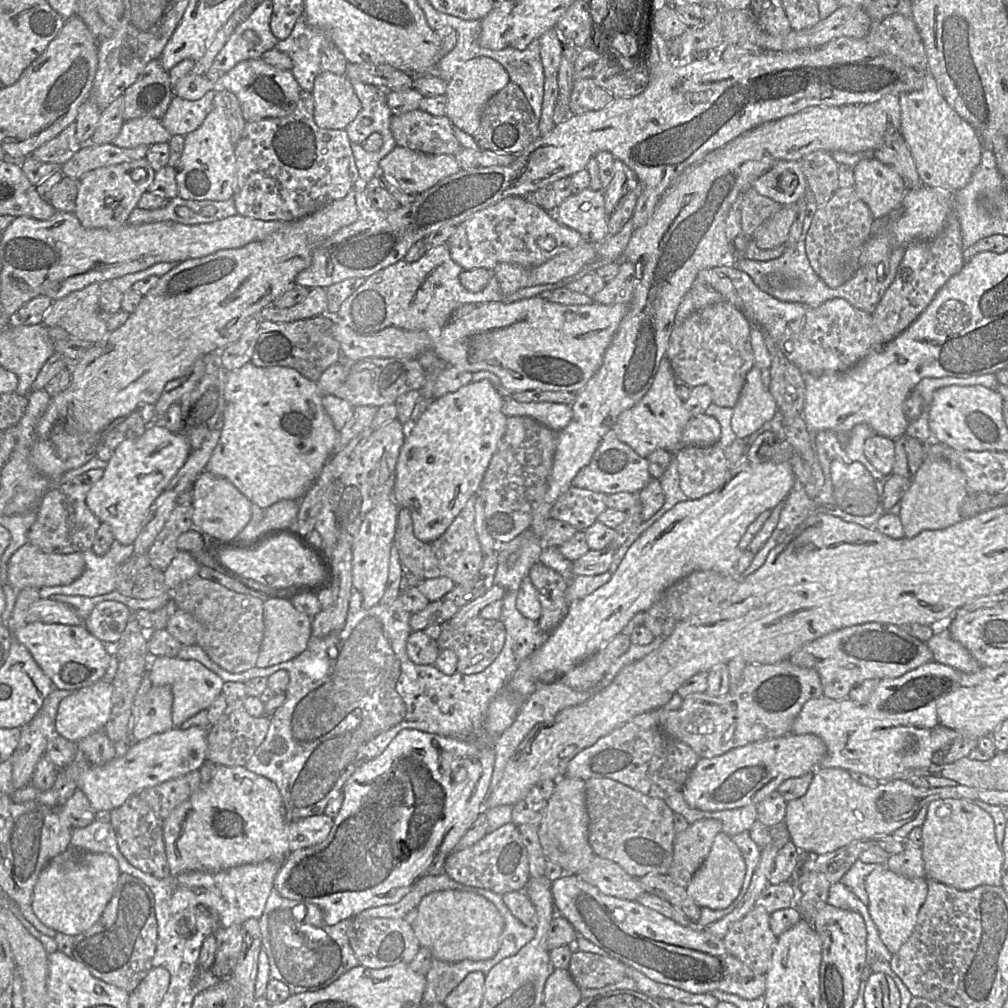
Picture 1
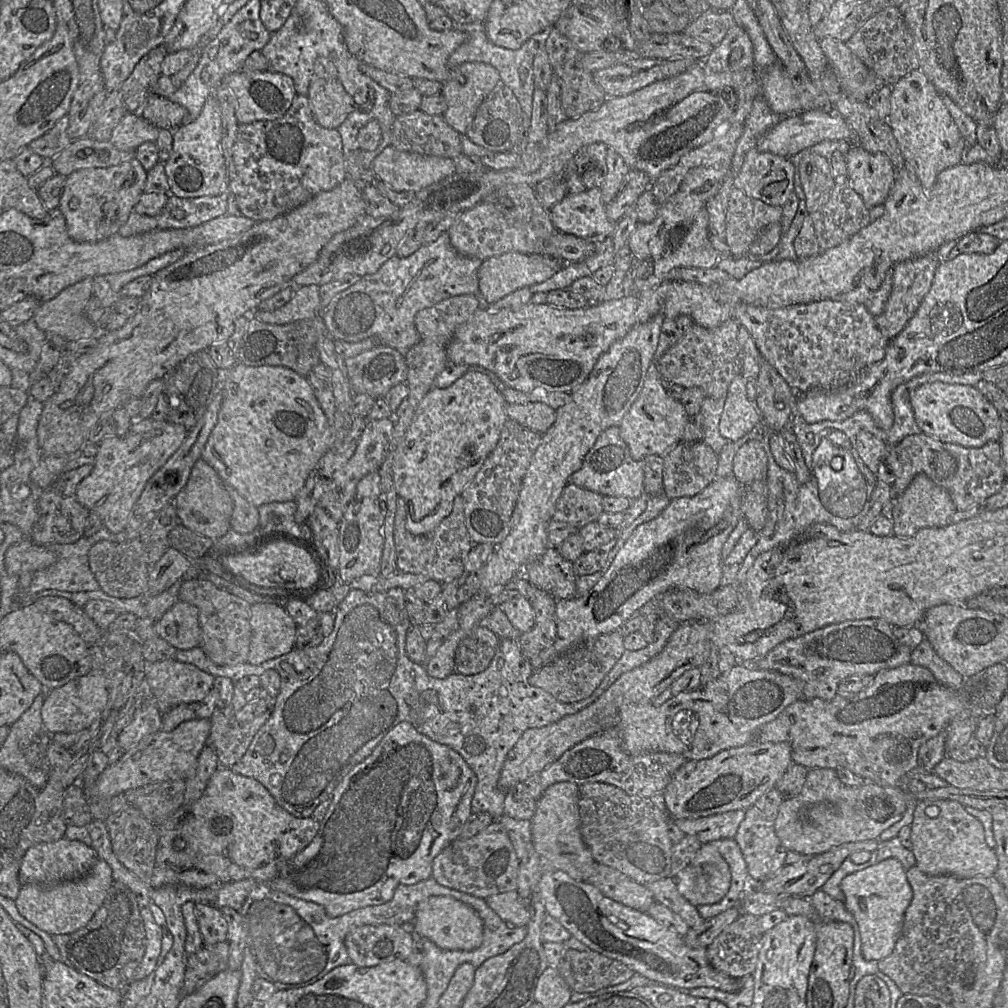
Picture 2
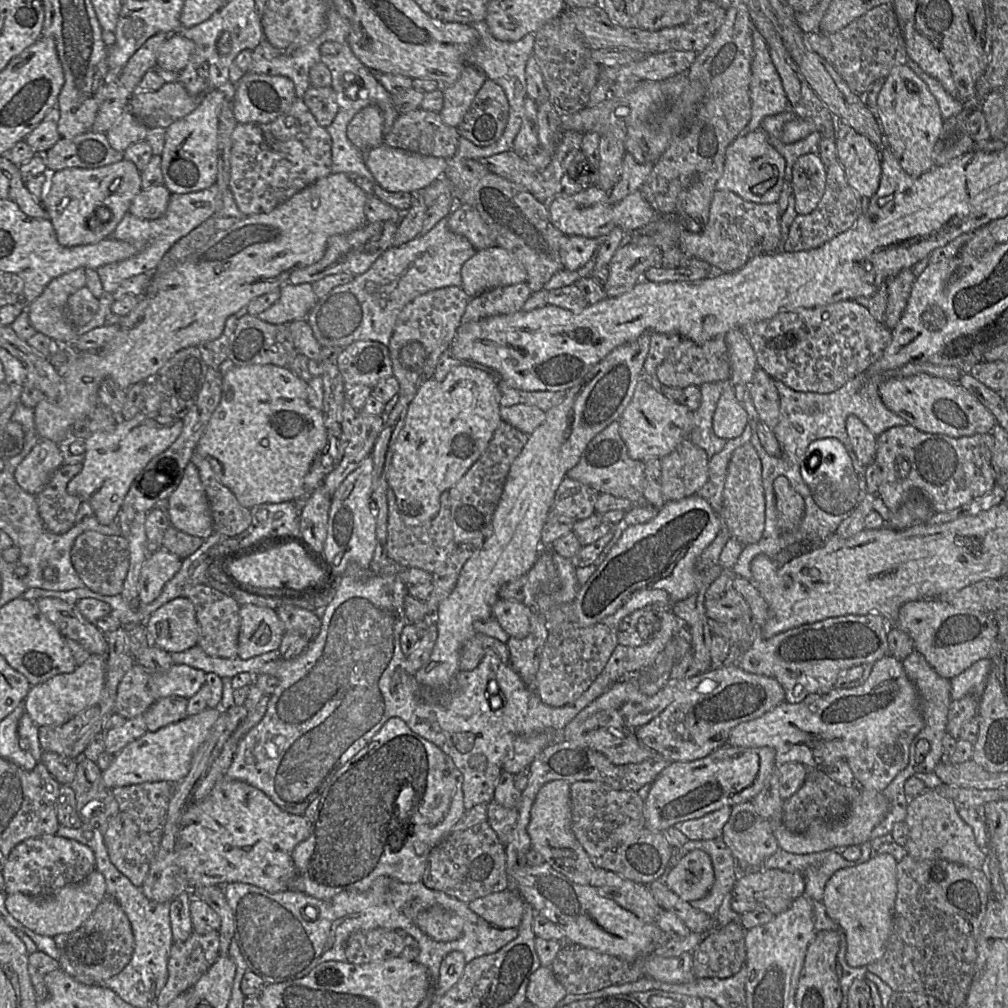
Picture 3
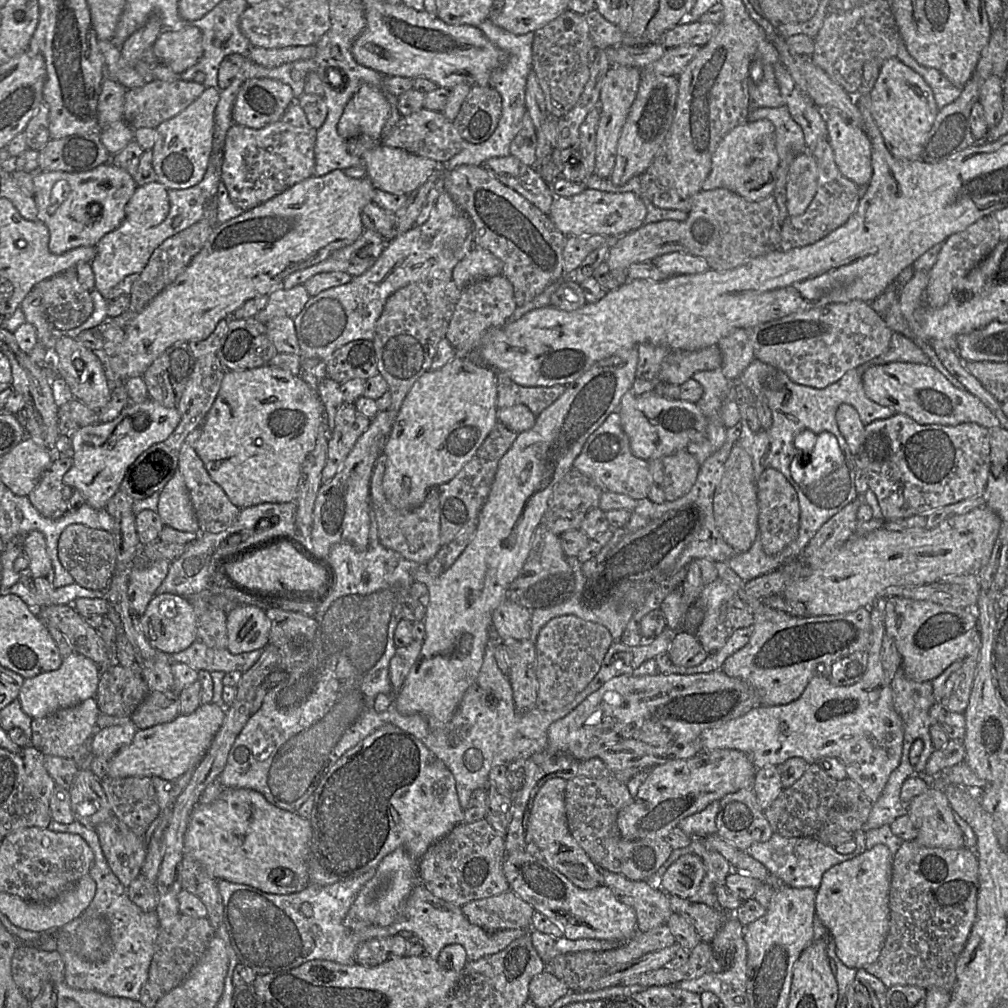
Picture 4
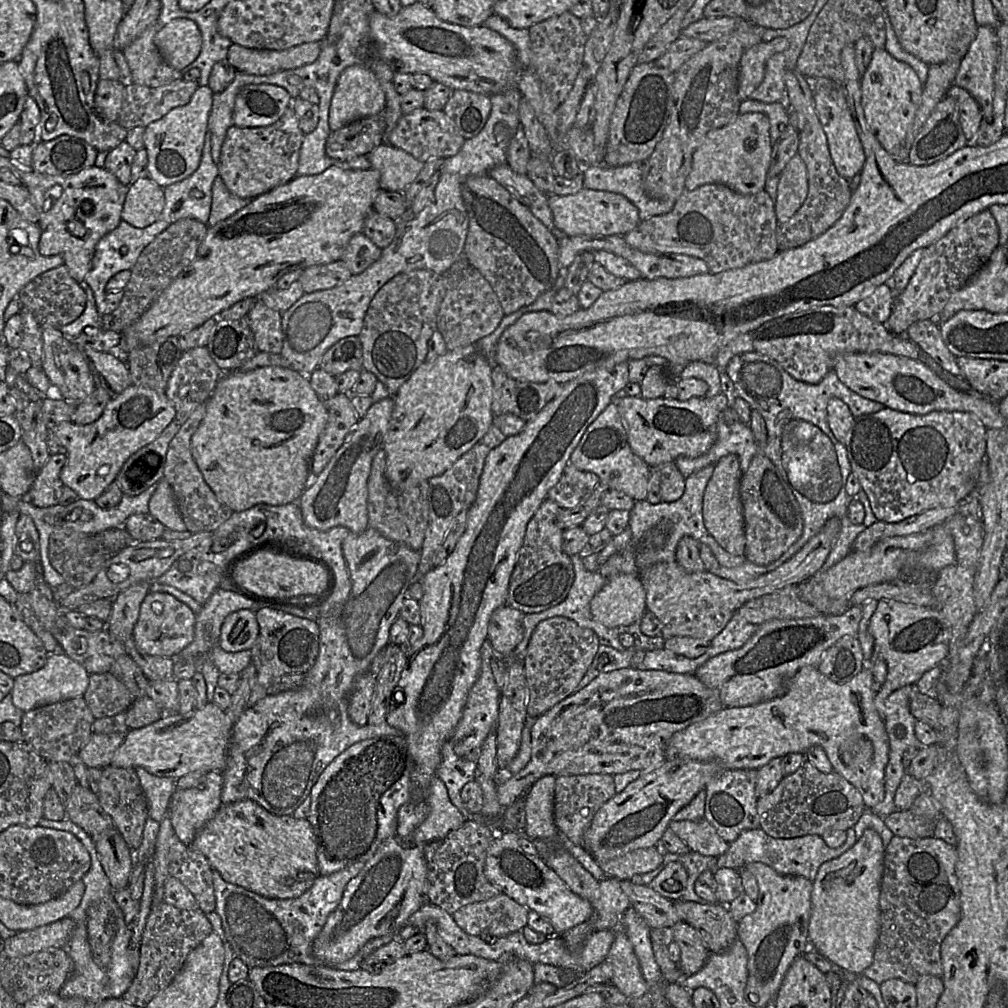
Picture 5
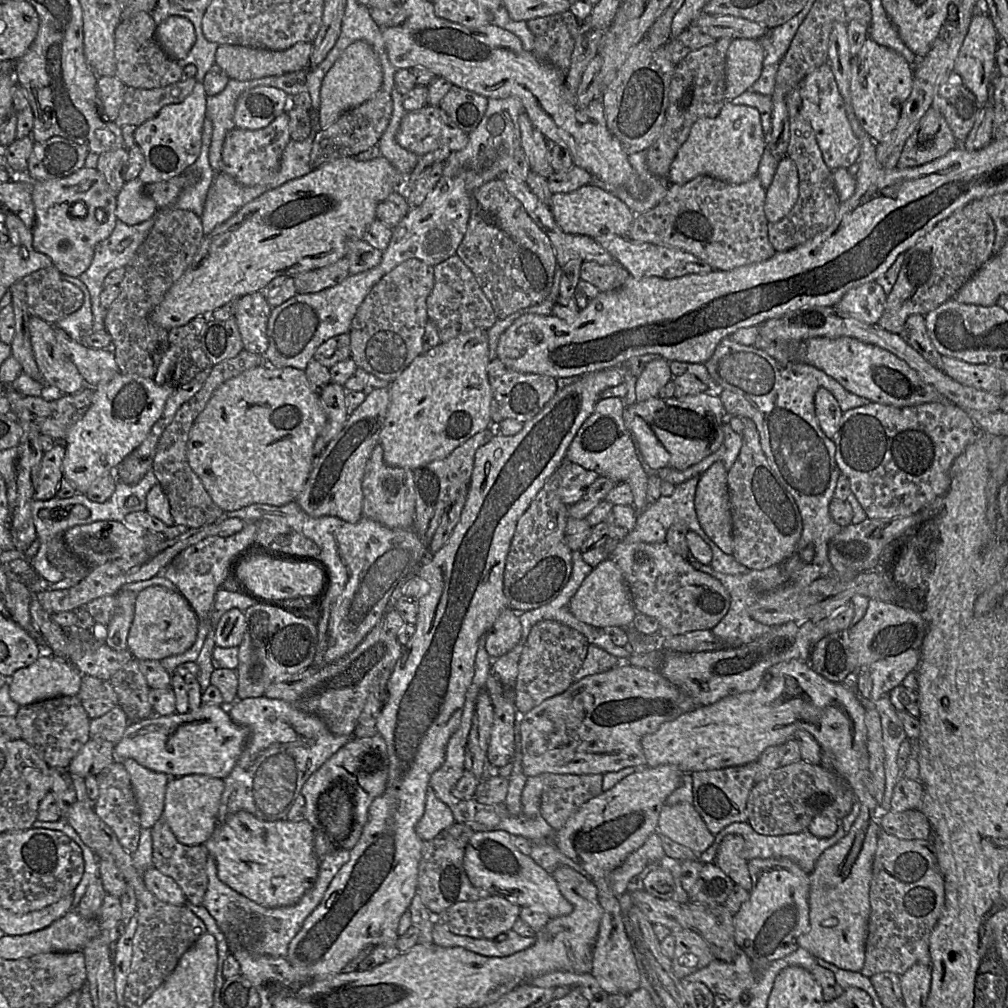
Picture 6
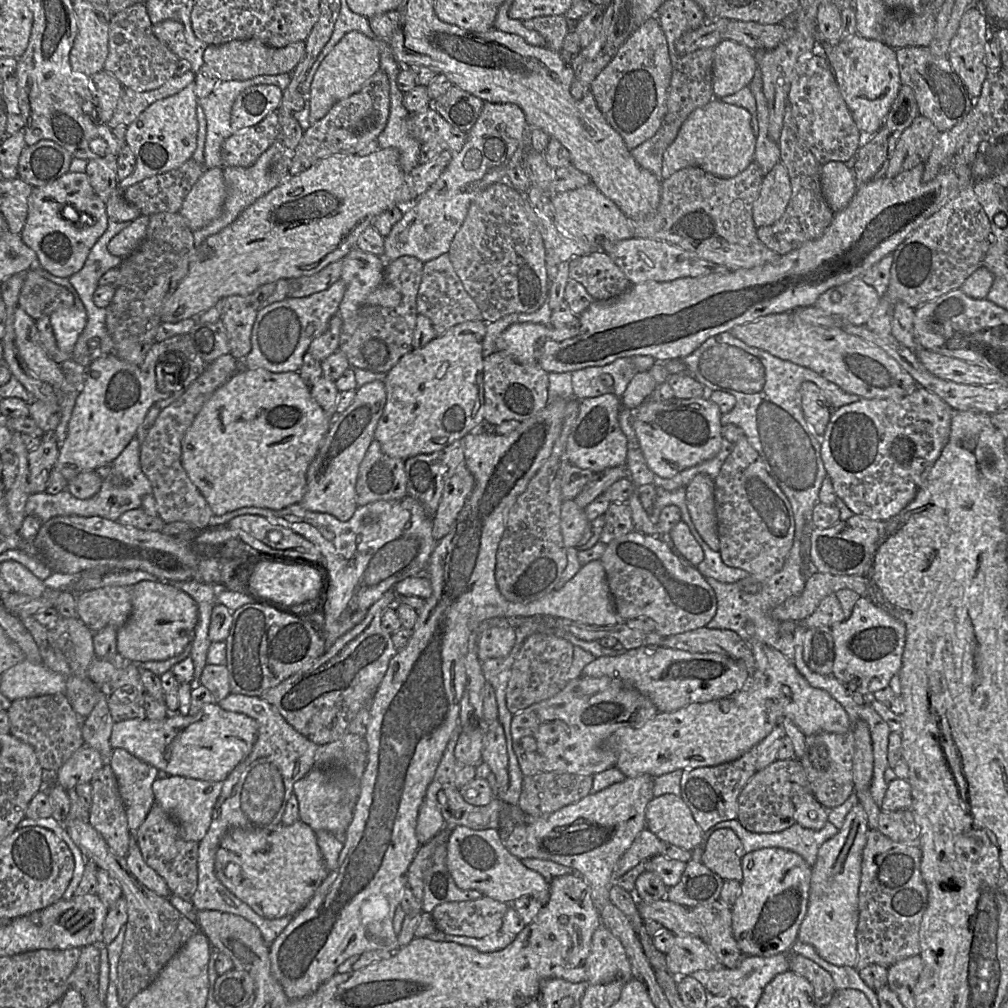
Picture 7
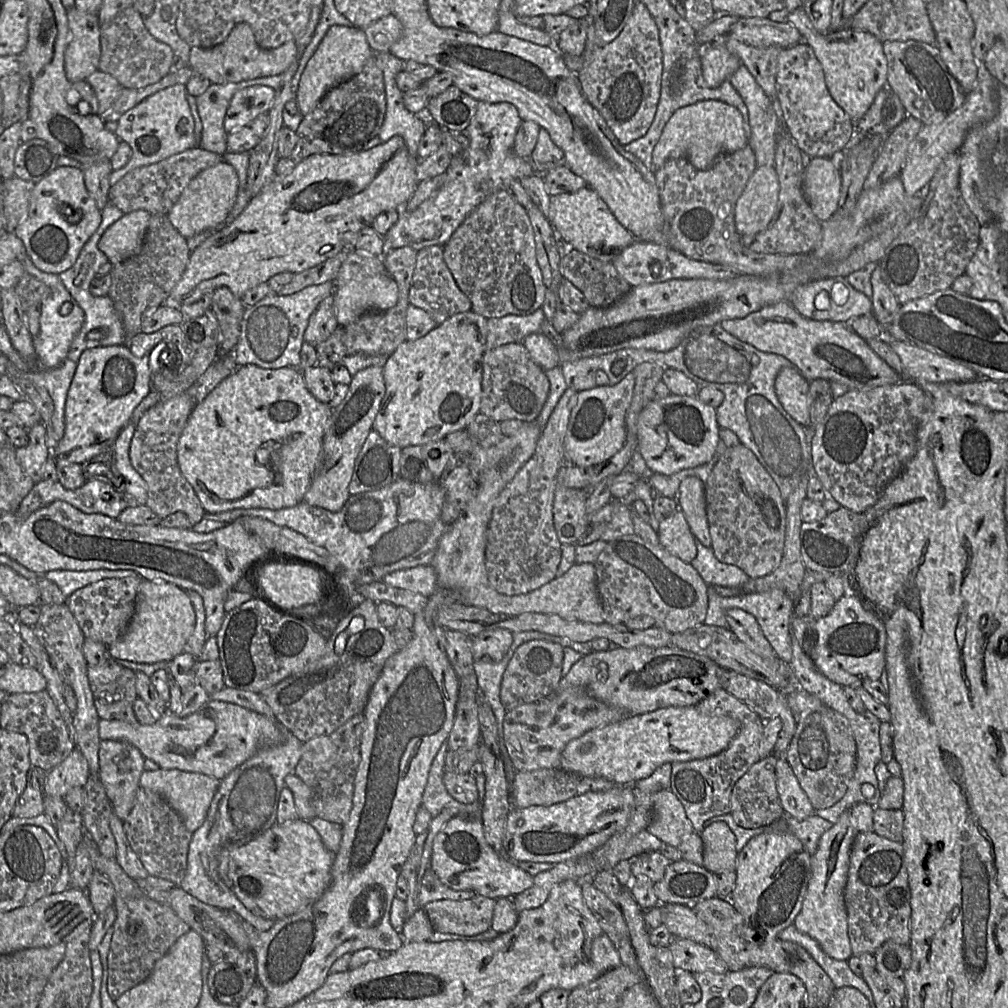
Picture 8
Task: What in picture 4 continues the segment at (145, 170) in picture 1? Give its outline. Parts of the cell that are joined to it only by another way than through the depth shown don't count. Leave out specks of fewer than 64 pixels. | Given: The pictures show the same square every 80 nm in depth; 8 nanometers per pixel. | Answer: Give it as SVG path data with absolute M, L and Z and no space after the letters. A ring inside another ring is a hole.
M109 162L85 172L37 171L33 174L33 182L39 221L48 227L50 235L48 248L56 255L82 246L96 246L105 234L119 227L125 219L125 206L137 187L134 178L126 170ZM93 203L100 205L100 212L95 216L89 213L89 206Z

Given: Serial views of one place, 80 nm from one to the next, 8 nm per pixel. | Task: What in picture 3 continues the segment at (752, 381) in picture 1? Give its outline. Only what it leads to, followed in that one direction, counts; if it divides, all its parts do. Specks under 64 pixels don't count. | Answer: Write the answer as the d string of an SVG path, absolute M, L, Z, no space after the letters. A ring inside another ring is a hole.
M727 380L713 416L714 432L725 440L741 436L748 425L748 414L736 399L734 386Z

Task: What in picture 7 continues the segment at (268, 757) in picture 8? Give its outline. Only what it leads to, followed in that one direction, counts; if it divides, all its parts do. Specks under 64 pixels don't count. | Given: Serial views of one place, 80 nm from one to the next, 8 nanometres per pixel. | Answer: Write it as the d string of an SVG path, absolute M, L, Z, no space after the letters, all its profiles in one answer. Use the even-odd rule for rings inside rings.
M231 692L218 704L227 711L243 713L253 718L257 722L258 733L249 755L222 781L221 792L213 807L211 823L205 836L198 842L198 880L191 902L197 910L217 910L243 917L260 931L262 939L270 946L293 916L267 919L258 915L217 878L215 853L223 836L232 829L261 829L281 824L287 802L294 794L295 782L313 770L318 745L296 731L273 705L260 696Z

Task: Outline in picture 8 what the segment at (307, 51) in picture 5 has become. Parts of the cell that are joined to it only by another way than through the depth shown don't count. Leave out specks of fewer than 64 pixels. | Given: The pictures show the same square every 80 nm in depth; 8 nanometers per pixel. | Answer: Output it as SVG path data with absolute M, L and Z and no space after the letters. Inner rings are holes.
M238 23L227 39L212 48L192 47L189 56L189 67L212 84L238 83L260 77L282 75L297 57L297 44L288 41L278 48L261 48L247 23Z

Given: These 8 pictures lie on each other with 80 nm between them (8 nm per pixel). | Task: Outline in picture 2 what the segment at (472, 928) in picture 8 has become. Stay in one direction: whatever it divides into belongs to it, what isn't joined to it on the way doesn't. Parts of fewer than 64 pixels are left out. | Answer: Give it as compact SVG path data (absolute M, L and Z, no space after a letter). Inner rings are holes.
M516 890L491 895L484 900L509 926L527 926L530 912Z

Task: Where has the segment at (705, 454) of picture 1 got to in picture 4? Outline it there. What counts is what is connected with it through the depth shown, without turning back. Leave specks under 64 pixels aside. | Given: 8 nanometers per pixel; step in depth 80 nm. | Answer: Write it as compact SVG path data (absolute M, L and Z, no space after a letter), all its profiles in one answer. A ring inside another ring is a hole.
M682 449L662 458L666 501L674 501L687 494L694 485L701 464L687 450Z

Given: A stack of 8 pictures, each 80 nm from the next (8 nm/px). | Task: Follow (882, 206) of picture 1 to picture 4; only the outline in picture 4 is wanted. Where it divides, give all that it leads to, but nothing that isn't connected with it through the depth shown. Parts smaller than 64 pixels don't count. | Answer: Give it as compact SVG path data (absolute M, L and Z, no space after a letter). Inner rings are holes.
M820 108L825 116L829 143L841 174L865 188L873 174L872 146L869 137L837 110Z

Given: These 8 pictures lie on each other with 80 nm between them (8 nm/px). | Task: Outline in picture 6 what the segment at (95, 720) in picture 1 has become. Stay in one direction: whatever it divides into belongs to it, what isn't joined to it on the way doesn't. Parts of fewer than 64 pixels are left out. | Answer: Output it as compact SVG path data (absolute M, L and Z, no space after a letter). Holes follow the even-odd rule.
M40 655L31 665L17 670L9 679L10 698L19 706L32 704L60 696L77 695L82 674L66 659L52 655Z

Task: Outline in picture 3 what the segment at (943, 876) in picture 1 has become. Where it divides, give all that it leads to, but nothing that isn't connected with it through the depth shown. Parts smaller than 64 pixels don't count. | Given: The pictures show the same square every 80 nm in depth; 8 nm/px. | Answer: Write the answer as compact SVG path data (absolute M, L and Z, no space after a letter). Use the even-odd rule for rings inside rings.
M926 789L909 800L906 817L909 839L905 848L911 857L917 860L941 859L970 868L985 869L987 850L977 845L972 827L961 818L954 801L943 797L935 789Z

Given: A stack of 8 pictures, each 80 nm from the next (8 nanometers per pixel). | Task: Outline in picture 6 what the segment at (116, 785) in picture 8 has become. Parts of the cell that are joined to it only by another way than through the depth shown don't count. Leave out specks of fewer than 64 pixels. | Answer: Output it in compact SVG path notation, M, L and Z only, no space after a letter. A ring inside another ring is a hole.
M131 758L124 759L121 763L130 776L141 828L151 828L162 816L166 786L174 777L145 768Z

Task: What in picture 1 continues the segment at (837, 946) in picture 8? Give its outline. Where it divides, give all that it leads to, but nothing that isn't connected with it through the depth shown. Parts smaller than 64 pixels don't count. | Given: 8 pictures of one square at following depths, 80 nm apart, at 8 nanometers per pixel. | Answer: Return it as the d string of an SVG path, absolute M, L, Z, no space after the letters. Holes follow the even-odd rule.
M888 868L871 872L865 879L868 895L868 912L886 948L897 953L910 938L917 922L919 910L924 904L928 887L926 878L908 878Z

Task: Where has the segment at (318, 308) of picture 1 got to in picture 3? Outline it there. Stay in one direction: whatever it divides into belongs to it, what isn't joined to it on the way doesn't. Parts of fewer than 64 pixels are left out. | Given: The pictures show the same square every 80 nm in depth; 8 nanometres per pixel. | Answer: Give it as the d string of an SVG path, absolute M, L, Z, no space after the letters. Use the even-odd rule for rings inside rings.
M285 283L279 292L279 299L270 308L256 315L260 320L270 324L305 320L318 299L311 283L298 285Z

